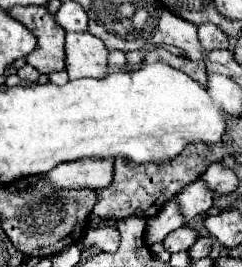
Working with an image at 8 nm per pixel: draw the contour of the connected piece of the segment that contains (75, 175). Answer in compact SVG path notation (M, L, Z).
M77 160L63 162L45 174L53 188L73 190L73 188L105 188L113 180L111 160Z

